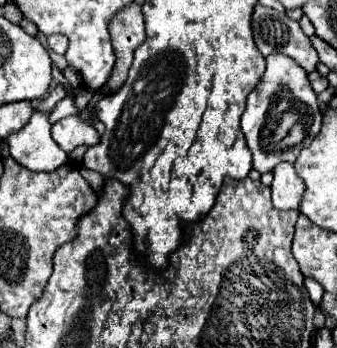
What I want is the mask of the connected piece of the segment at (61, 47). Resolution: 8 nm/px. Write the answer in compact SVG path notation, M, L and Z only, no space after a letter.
M49 35L47 45L49 45L49 49L53 49L59 55L63 55L67 51L67 39L63 35Z

